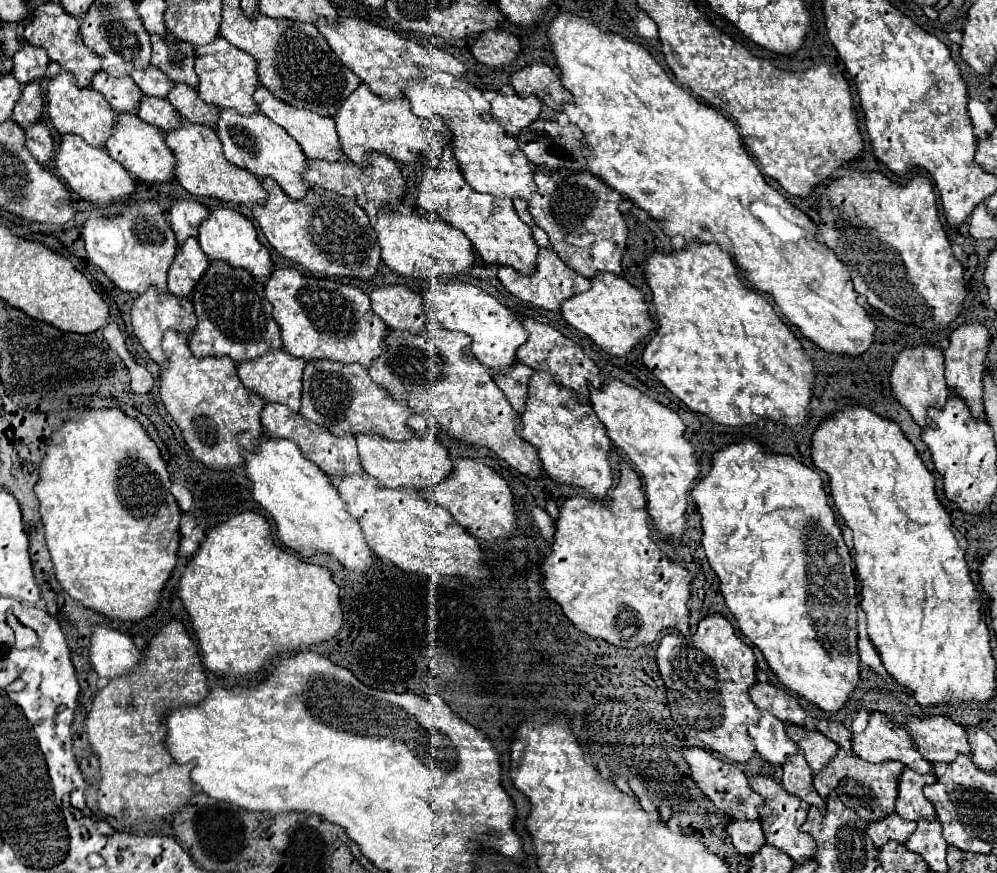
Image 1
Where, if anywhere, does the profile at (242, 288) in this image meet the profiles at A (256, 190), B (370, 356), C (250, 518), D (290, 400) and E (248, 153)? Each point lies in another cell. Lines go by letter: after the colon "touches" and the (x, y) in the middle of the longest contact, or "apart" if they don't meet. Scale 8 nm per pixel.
A: apart
B: touches (272, 316)
C: apart
D: touches (260, 356)
E: apart

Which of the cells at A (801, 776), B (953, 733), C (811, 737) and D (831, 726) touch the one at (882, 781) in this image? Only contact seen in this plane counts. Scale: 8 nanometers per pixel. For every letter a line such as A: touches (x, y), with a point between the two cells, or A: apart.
A: touches (816, 790)
B: apart
C: touches (826, 764)
D: touches (846, 751)

